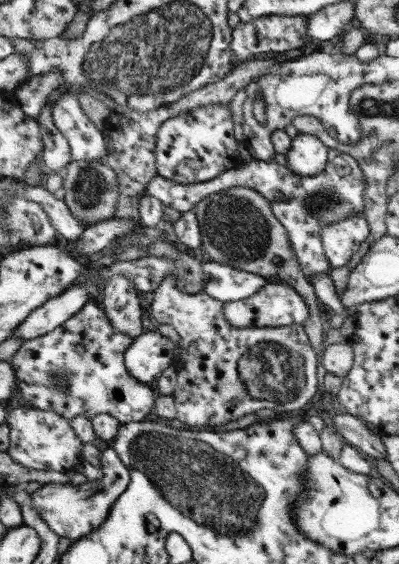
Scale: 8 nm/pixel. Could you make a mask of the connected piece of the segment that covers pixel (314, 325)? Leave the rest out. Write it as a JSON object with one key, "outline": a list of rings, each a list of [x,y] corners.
{"outline":[[[229,188],[218,194],[205,198],[196,206],[195,214],[203,228],[203,249],[210,259],[233,268],[244,269],[247,272],[267,278],[281,278],[304,300],[309,319],[303,324],[312,348],[317,348],[324,339],[326,318],[328,313],[316,297],[310,281],[299,268],[296,254],[288,240],[287,230],[273,217],[269,202],[251,188]]]}

